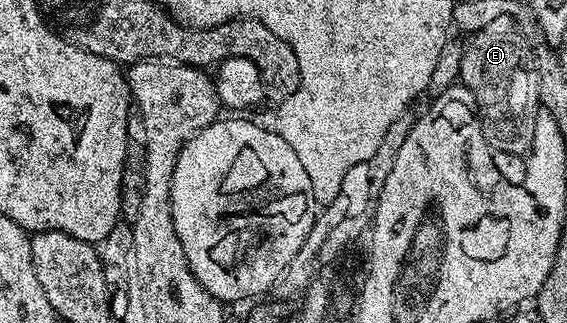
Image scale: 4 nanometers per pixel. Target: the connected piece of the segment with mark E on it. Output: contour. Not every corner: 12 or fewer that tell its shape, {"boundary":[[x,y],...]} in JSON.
{"boundary":[[505,16],[465,41],[460,83],[486,144],[525,157],[539,109],[532,60]]}

